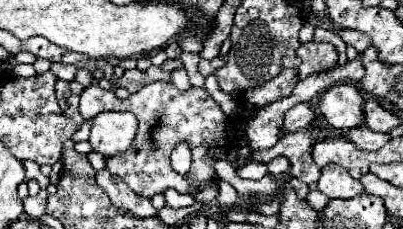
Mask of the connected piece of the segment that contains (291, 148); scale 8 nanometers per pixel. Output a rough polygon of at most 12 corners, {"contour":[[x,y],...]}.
{"contour":[[307,127],[283,135],[275,147],[251,153],[269,163],[287,157],[291,175],[315,183],[319,169],[311,159],[321,129]]}

